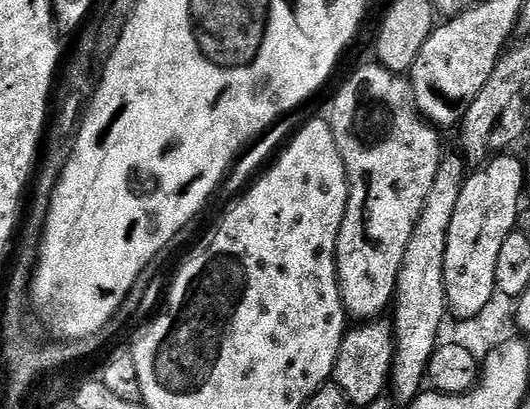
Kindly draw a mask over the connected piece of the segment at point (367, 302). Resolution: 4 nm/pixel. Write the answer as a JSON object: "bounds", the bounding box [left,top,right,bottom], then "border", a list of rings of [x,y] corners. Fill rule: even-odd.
{"bounds":[328,65,444,321],"border":[[[381,65],[373,66],[360,68],[335,93],[334,104],[328,114],[332,137],[336,141],[336,149],[340,149],[350,182],[350,196],[338,238],[338,284],[342,304],[358,321],[377,320],[381,316],[378,314],[393,304],[394,293],[398,289],[398,274],[412,229],[426,208],[426,198],[434,188],[439,167],[444,163],[439,128],[418,111],[409,78]]]}

